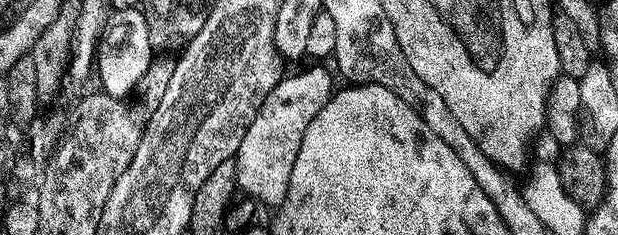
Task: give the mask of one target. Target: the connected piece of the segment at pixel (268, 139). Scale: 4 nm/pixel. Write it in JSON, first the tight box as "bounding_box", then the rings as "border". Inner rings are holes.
{"bounding_box":[232,66,335,208],"border":[[[310,66],[299,74],[287,73],[276,88],[268,92],[232,159],[238,173],[236,186],[241,193],[243,190],[248,197],[263,202],[269,208],[277,208],[283,202],[288,192],[288,176],[292,176],[292,164],[296,164],[296,152],[300,152],[300,140],[316,112],[320,112],[335,93],[335,75],[331,74],[322,66]]]}

